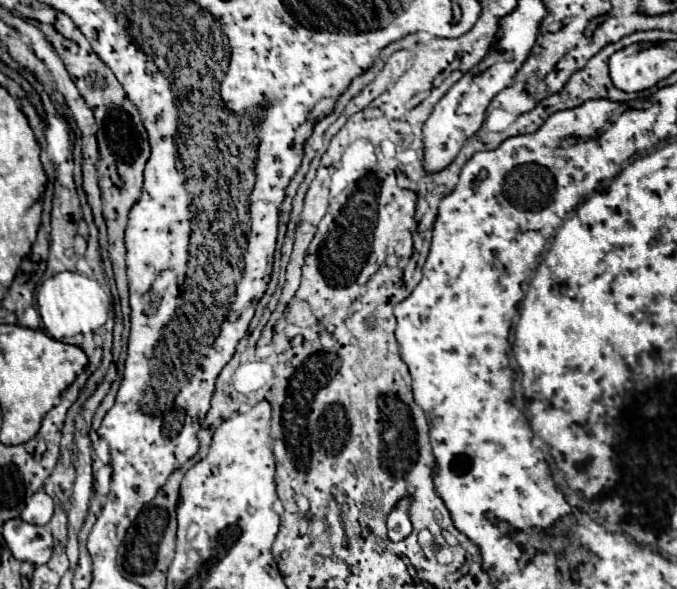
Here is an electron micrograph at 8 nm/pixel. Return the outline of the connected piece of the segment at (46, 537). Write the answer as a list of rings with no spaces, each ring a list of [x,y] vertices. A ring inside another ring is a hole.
[[[10,519],[4,523],[4,539],[18,561],[44,565],[52,555],[52,533],[48,527]]]

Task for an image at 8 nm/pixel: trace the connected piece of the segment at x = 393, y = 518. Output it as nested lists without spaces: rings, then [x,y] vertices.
[[[402,497],[394,505],[394,509],[388,515],[388,537],[392,541],[400,541],[408,537],[413,531],[413,526],[408,517],[408,507],[412,503],[412,497]]]

